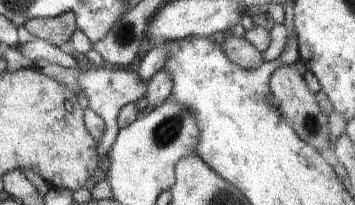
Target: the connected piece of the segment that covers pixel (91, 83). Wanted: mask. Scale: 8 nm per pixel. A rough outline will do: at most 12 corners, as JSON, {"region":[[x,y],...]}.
{"region":[[40,59],[33,69],[87,97],[106,128],[97,155],[106,165],[117,117],[147,93],[135,68],[61,67]]}

